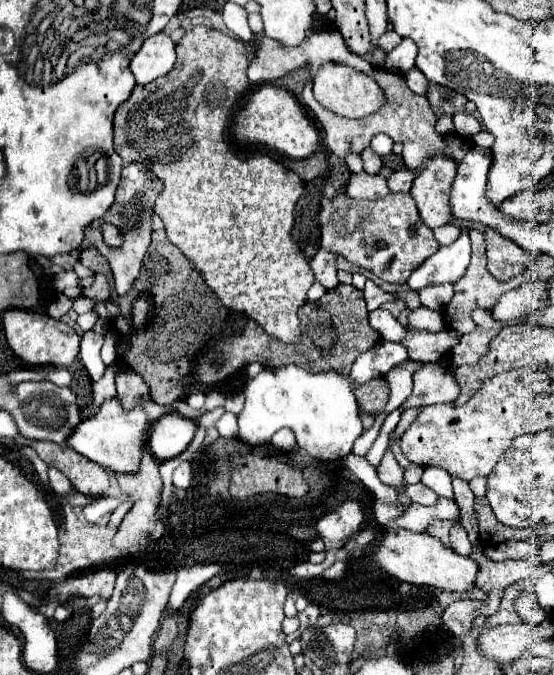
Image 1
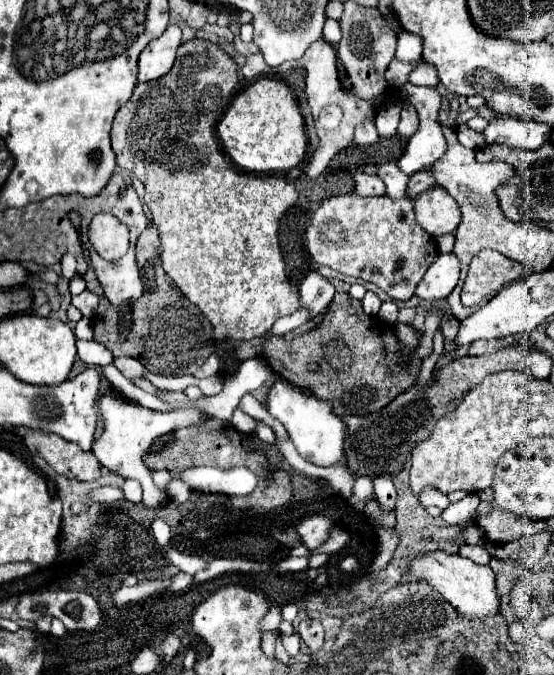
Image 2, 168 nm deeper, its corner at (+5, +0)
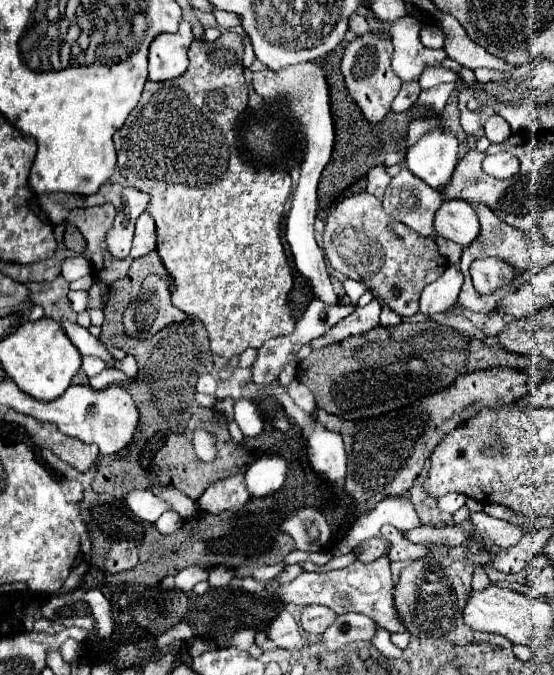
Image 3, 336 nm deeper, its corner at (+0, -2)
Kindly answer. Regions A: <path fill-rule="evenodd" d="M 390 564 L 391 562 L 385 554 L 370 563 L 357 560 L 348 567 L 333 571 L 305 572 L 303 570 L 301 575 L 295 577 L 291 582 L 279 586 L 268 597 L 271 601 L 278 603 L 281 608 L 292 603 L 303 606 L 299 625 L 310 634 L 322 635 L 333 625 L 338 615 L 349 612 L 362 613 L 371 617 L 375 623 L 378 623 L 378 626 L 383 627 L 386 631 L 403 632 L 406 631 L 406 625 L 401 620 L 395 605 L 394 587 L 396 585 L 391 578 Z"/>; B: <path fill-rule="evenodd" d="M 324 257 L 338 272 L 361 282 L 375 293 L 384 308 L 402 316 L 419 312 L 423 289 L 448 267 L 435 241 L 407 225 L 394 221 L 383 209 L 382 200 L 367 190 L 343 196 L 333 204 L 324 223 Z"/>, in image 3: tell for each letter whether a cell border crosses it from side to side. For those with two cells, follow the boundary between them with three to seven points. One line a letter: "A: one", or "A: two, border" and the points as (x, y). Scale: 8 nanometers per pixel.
A: two, border (303, 606), (322, 604), (328, 606), (337, 615)
B: one

